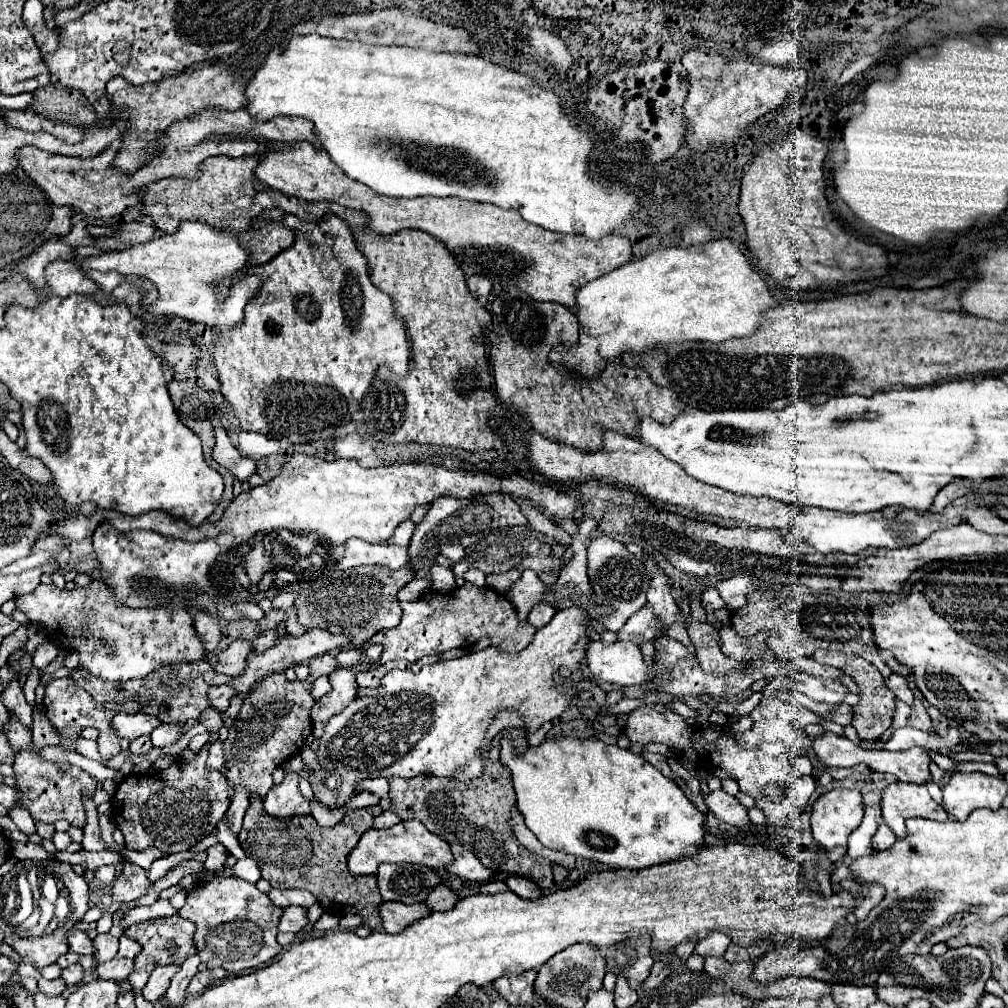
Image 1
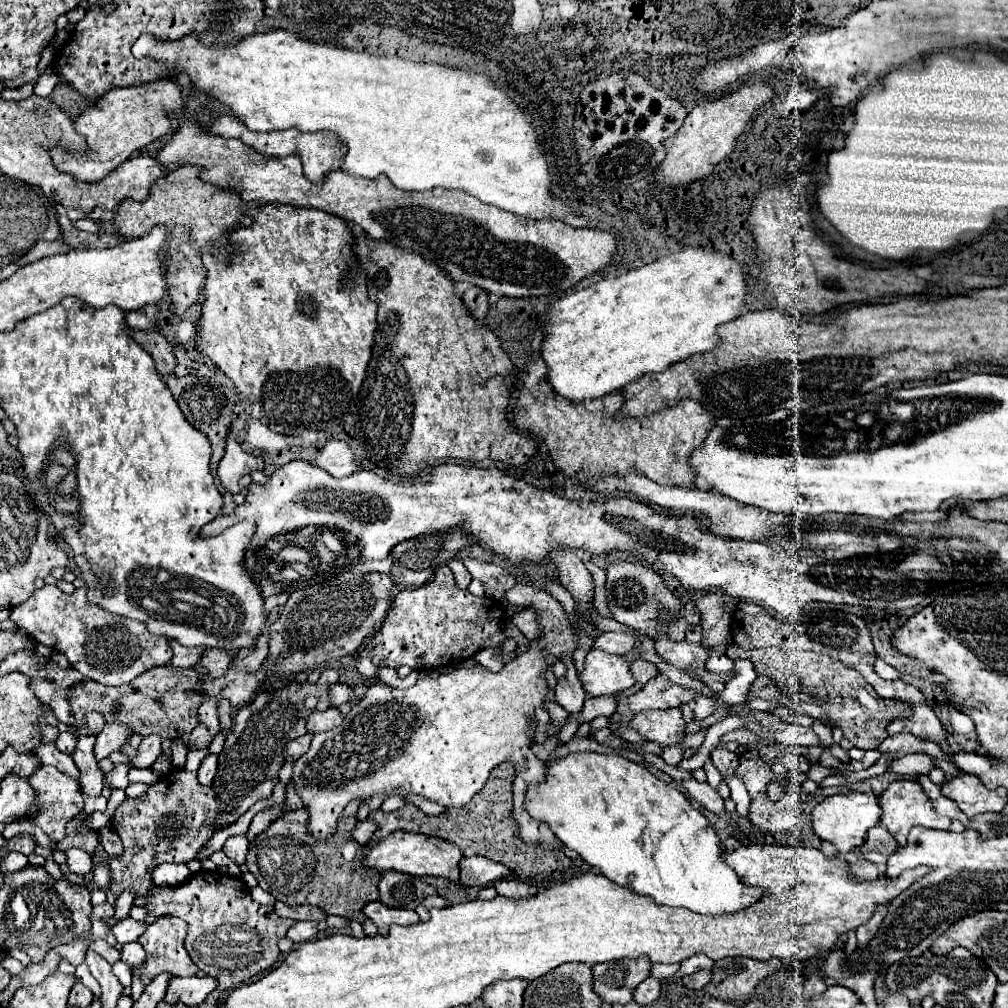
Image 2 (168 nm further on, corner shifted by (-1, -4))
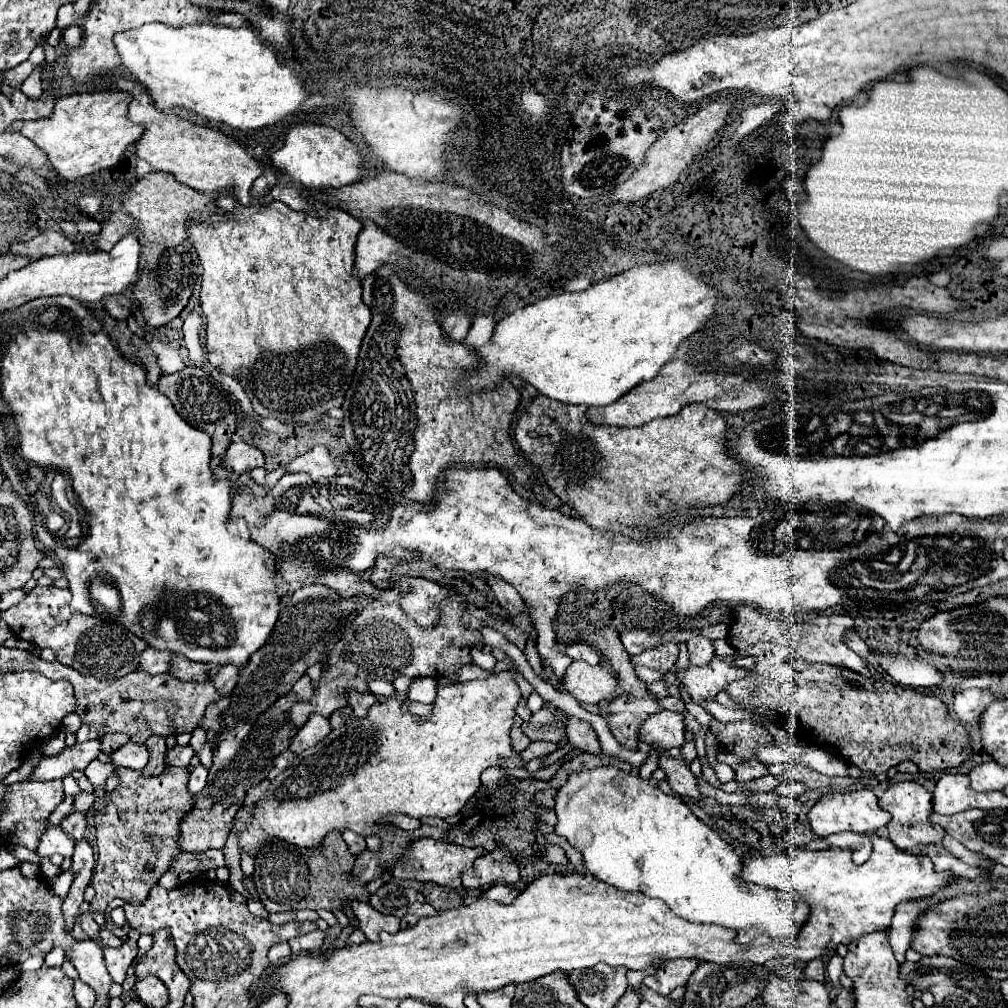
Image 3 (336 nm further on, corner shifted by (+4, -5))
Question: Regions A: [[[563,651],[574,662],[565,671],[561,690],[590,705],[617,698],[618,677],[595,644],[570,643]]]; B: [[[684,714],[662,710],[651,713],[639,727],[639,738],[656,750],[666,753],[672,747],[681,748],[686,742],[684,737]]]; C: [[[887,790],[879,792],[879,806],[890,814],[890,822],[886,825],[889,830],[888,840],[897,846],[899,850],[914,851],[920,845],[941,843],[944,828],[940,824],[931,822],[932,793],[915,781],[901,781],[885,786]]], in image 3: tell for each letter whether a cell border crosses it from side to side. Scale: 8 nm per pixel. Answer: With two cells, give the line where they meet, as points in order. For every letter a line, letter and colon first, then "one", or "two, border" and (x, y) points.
A: two, border (573, 660), (581, 659), (592, 664), (603, 661)
B: one
C: one

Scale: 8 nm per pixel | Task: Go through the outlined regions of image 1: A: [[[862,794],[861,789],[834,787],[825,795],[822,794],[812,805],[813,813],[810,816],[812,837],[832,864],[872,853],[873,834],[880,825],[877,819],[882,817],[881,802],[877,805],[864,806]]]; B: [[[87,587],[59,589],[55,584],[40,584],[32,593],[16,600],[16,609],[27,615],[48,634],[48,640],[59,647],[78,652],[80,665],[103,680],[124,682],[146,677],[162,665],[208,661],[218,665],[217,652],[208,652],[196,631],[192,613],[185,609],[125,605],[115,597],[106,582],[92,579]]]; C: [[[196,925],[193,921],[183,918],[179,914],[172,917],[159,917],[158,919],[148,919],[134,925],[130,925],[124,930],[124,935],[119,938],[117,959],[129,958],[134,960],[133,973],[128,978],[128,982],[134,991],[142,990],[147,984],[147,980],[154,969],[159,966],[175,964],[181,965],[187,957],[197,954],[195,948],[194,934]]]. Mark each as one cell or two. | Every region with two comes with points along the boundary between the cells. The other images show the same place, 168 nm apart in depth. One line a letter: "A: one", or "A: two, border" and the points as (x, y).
A: two, border (864, 806), (861, 821), (847, 837), (846, 858)
B: one
C: two, border (124, 935), (133, 938), (139, 944), (139, 951), (134, 956), (134, 960)

